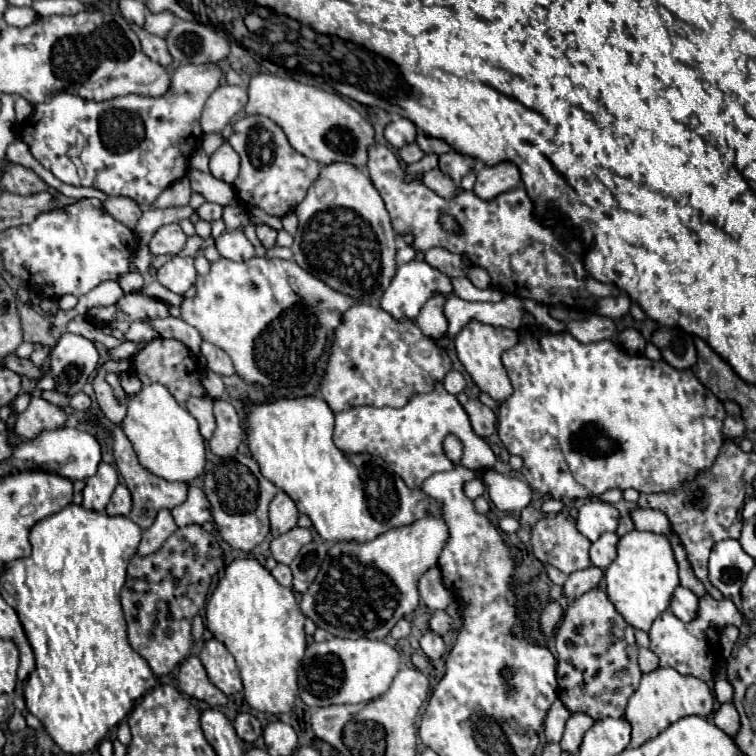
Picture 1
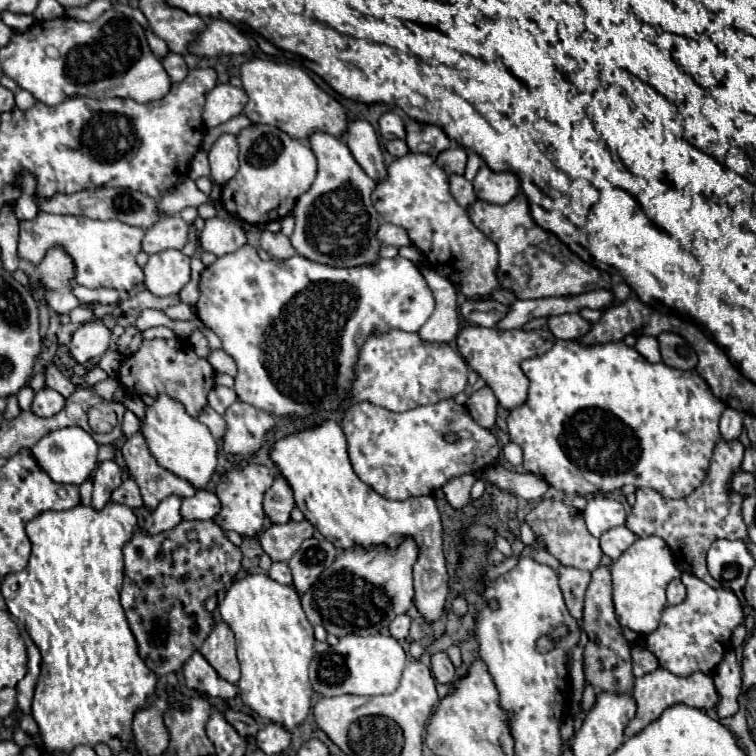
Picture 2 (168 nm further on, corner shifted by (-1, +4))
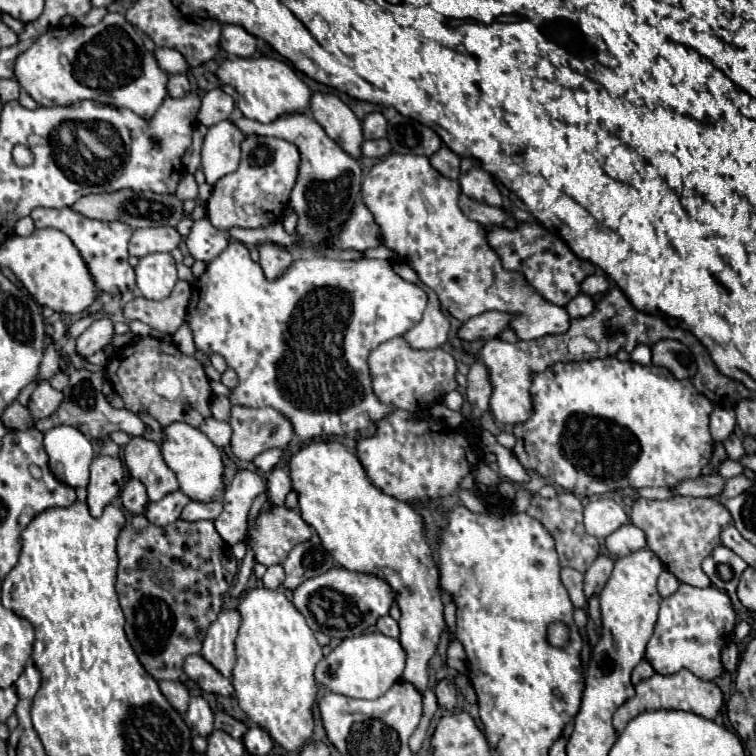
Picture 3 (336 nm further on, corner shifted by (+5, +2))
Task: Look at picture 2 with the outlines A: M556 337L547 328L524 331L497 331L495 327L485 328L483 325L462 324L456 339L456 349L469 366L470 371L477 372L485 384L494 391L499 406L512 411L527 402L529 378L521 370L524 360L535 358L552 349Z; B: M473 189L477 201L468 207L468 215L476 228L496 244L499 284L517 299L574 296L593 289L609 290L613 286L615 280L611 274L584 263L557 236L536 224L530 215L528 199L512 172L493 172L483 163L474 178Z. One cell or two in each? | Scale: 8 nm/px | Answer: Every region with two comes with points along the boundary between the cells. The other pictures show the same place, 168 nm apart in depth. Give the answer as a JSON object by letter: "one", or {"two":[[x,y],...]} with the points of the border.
{"A":"one","B":{"two":[[520,191],[506,203],[497,204],[477,199]]}}

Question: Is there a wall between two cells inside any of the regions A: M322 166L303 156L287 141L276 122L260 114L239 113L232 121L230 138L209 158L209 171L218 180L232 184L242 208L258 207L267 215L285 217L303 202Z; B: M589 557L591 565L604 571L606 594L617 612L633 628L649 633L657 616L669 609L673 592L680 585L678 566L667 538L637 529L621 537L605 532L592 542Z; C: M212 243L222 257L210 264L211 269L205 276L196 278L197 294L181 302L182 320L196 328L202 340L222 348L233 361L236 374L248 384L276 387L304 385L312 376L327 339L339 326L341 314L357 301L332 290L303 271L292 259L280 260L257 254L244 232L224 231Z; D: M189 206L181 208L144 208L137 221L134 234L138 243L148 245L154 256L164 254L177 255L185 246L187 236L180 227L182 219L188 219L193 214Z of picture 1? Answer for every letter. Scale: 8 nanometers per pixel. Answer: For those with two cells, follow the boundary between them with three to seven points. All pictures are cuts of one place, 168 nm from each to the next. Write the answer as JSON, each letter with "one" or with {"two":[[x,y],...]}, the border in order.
{"A":{"two":[[227,140],[239,158],[239,172],[232,183]]},"B":{"two":[[619,537],[615,542],[616,555],[603,570]]},"C":{"two":[[257,254],[241,260],[222,257]]},"D":{"two":[[179,223],[171,222],[162,225],[150,238],[148,244]]}}

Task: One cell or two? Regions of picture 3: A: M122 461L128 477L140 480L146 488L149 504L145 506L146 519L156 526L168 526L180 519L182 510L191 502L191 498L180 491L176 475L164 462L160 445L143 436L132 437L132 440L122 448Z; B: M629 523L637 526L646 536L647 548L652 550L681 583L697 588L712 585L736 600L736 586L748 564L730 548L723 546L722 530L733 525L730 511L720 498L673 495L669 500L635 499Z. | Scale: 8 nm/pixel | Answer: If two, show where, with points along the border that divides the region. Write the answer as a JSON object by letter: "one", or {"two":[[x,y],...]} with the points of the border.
{"A":{"two":[[179,490],[171,491],[161,498],[149,502]]},"B":{"two":[[721,544],[700,564],[701,570],[711,584]]}}

